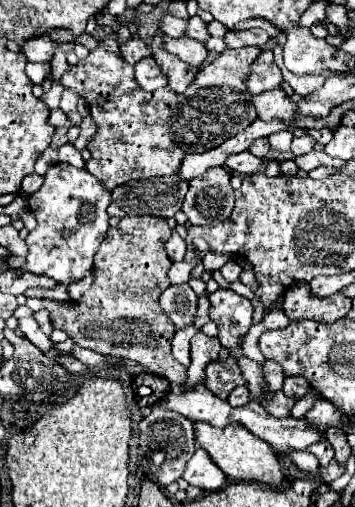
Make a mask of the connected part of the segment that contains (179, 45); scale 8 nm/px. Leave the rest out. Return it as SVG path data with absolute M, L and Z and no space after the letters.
M163 36L163 48L177 56L179 60L191 64L191 66L201 66L203 60L209 56L209 52L205 50L203 42L197 42L193 38L187 38L187 36L181 36L181 38L171 38L171 36Z

